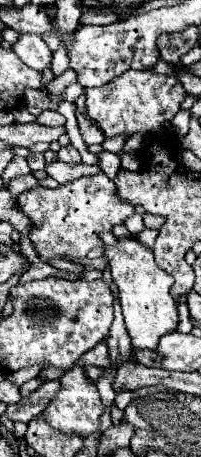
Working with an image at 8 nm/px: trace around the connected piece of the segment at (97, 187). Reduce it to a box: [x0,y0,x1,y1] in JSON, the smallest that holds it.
[19,173,135,261]

